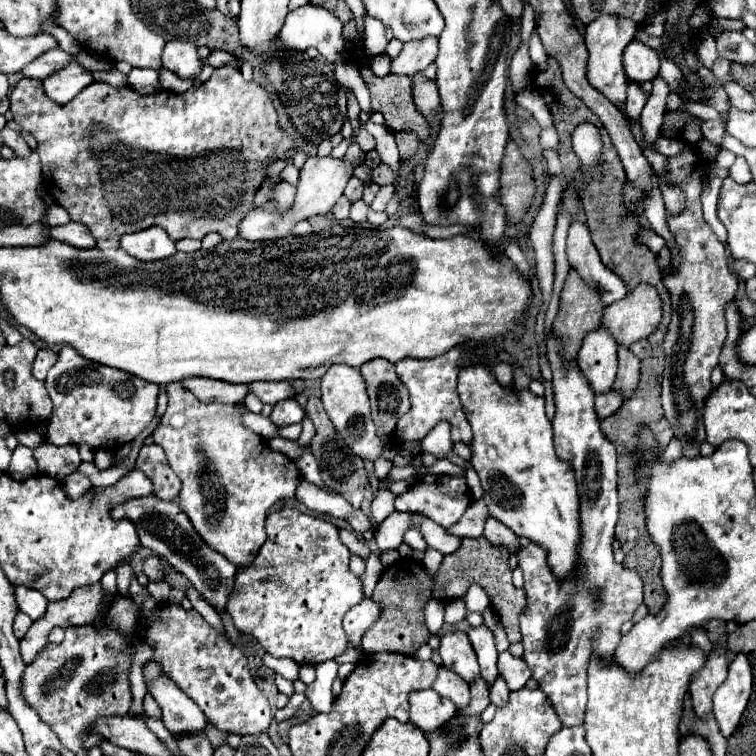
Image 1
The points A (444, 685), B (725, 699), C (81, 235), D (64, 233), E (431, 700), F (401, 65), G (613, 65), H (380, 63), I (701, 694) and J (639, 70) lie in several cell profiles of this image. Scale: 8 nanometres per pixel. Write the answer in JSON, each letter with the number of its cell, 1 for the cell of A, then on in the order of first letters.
{"A":1,"B":2,"C":3,"D":3,"E":4,"F":5,"G":6,"H":7,"I":8,"J":9}

